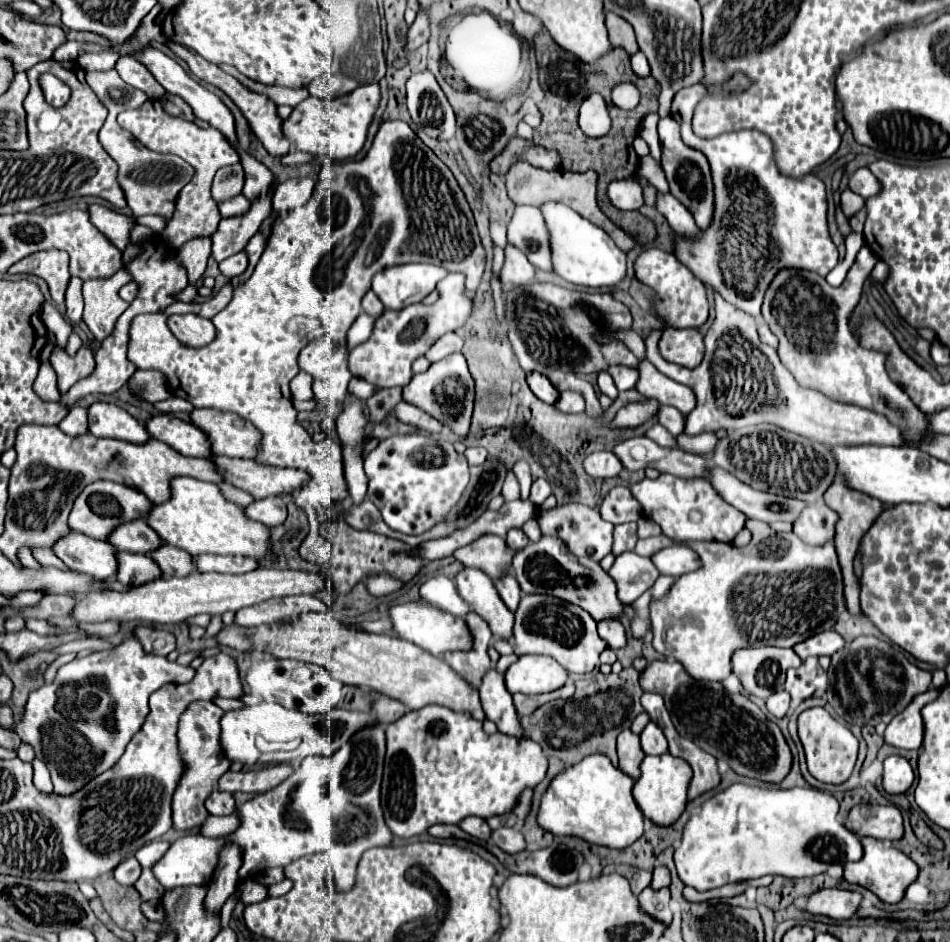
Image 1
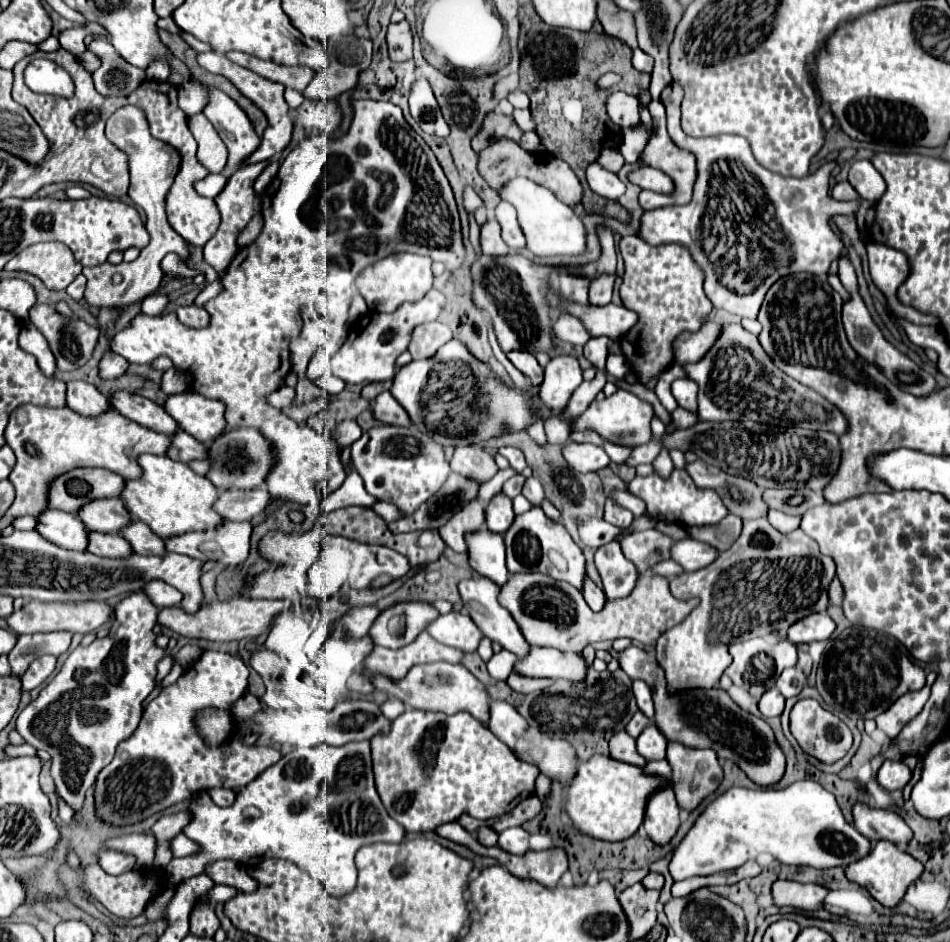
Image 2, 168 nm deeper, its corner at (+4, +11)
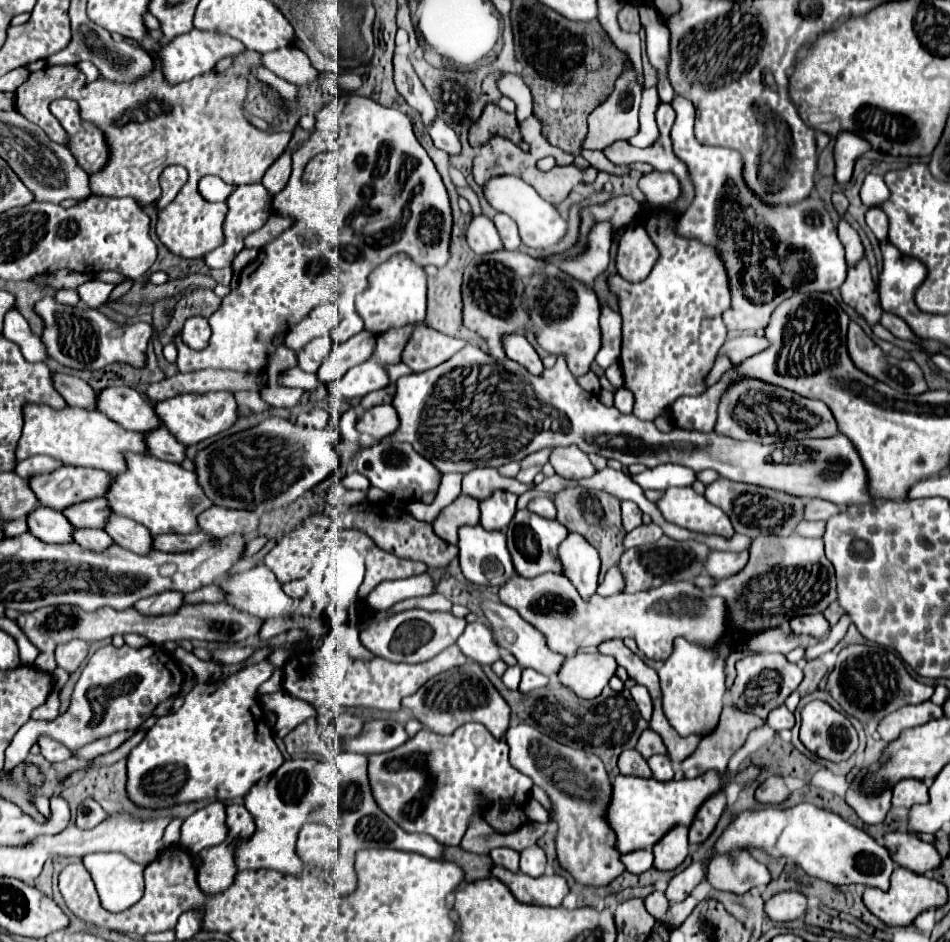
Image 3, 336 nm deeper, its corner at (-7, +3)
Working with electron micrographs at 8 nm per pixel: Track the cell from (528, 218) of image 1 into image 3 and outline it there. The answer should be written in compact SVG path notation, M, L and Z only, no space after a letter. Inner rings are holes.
M496 214L494 216L494 224L498 228L498 234L500 234L506 250L518 250L522 246L522 240L520 240L520 234L518 234L518 226L508 214Z

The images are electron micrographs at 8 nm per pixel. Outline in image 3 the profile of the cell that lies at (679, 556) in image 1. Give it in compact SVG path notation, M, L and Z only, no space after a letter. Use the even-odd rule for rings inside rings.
M714 550L704 560L704 570L714 580L720 580L720 578L728 578L728 576L740 572L740 568L746 562L748 562L748 552L732 554L732 552L718 552L718 550Z

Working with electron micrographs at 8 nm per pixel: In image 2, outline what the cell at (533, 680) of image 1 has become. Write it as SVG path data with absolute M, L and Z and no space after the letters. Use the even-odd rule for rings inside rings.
M531 648L529 656L523 658L515 670L523 676L533 678L563 678L571 682L581 682L587 676L587 662L583 654L561 652L555 648Z

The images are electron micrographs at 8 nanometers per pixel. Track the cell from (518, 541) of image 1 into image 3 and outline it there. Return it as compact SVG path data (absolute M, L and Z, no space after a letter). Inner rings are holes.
M496 492L496 496L480 502L480 524L486 530L504 530L516 514L516 500L518 496L512 492Z

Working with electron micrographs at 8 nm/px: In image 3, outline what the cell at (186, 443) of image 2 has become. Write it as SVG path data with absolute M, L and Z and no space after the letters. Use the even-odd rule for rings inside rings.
M160 428L154 430L146 436L146 442L150 446L150 454L164 460L164 462L174 462L174 464L182 464L186 458L186 446L182 442L176 440L176 436L172 436L172 432L168 432L168 428Z

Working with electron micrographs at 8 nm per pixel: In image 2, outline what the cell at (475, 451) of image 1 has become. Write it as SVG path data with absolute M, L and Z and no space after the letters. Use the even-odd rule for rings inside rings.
M471 444L463 448L455 448L455 454L451 458L451 470L465 478L477 480L477 484L483 484L491 480L499 468L489 452L485 452L477 444Z

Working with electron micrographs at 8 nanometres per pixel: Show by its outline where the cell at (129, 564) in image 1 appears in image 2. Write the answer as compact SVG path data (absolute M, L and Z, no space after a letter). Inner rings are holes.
M89 532L89 548L87 552L107 558L125 558L133 550L129 542L119 534L103 534L103 532Z

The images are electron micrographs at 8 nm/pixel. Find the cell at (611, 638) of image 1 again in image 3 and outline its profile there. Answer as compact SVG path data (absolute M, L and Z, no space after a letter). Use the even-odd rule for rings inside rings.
M570 532L564 544L560 544L560 558L564 560L564 568L568 568L568 578L580 592L584 600L596 594L598 588L598 572L600 558L594 546L586 542L586 538L578 532Z

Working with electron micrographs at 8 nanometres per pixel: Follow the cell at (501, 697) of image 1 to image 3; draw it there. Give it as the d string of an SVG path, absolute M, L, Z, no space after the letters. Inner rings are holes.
M528 724L508 728L504 740L510 746L510 764L530 776L536 786L544 788L554 804L554 820L558 824L556 850L560 864L580 884L604 886L608 880L620 876L624 864L620 862L620 854L612 848L612 832L604 820L604 808L608 806L608 792L612 788L602 760L590 752L560 744Z

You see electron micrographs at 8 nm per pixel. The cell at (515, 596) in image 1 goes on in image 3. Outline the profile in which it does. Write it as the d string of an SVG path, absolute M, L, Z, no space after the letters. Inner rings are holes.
M464 526L464 528L460 528L458 548L460 548L460 568L462 568L464 576L474 584L502 586L516 574L510 552L506 548L504 532L488 532L482 526L476 526L476 528Z

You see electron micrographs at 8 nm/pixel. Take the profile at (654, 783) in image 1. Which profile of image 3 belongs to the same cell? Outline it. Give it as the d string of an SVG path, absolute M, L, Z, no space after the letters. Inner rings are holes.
M674 826L654 844L654 868L674 870L688 856L688 828Z

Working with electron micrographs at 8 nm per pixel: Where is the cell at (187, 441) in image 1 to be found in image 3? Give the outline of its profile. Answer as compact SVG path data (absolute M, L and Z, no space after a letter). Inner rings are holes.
M128 386L106 388L98 392L98 410L126 430L148 434L160 428L160 418L156 416L154 406Z

